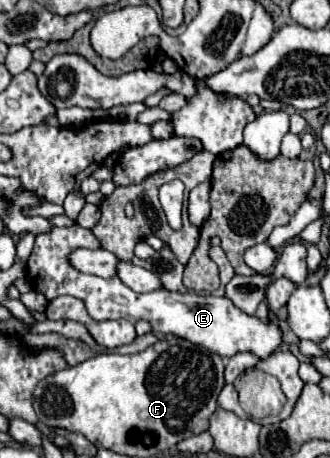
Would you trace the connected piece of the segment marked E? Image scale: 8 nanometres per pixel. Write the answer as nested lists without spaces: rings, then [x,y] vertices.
[[[79,224],[65,228],[53,226],[51,232],[37,234],[35,248],[27,260],[27,272],[25,272],[29,286],[41,292],[47,300],[65,294],[81,298],[93,320],[125,318],[131,324],[137,324],[137,320],[147,320],[155,334],[165,334],[165,336],[173,334],[177,338],[185,338],[223,358],[231,358],[239,352],[251,352],[259,358],[267,358],[283,342],[281,330],[273,322],[265,324],[255,316],[243,314],[239,308],[231,306],[231,300],[225,296],[219,298],[213,294],[195,294],[195,292],[181,294],[181,292],[169,292],[165,288],[149,294],[137,294],[129,286],[125,286],[117,276],[105,280],[93,274],[79,272],[69,262],[69,254],[77,248],[97,250],[101,248],[101,242],[95,238],[91,230]]]

